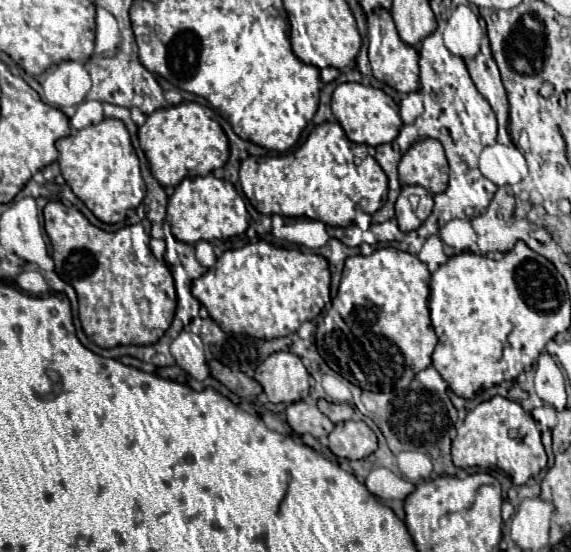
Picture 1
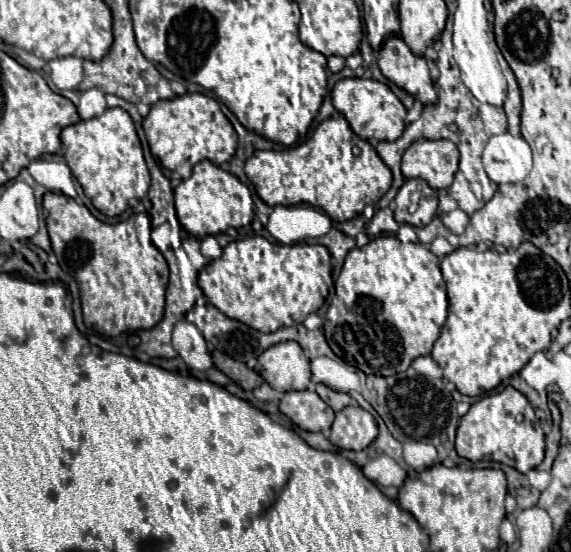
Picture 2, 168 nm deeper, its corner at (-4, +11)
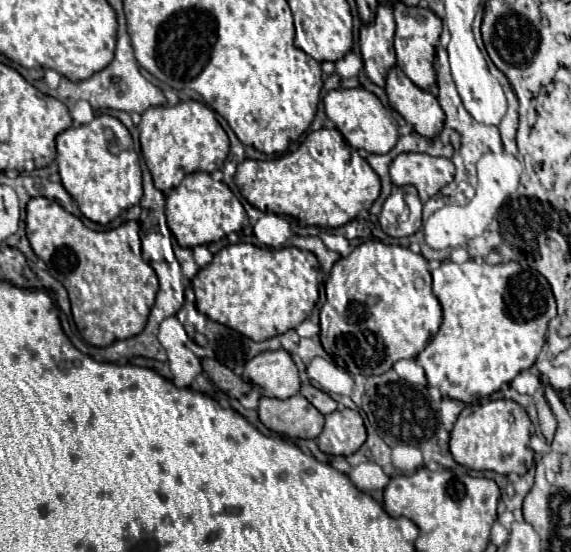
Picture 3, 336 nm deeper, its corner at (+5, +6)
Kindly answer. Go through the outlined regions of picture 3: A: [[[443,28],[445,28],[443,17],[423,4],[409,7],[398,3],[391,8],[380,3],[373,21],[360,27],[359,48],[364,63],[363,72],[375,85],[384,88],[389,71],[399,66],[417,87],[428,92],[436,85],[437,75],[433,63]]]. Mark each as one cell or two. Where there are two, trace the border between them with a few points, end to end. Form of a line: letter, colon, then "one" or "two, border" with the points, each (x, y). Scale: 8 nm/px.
A: two, border (392, 8), (395, 24), (393, 48), (397, 65)

